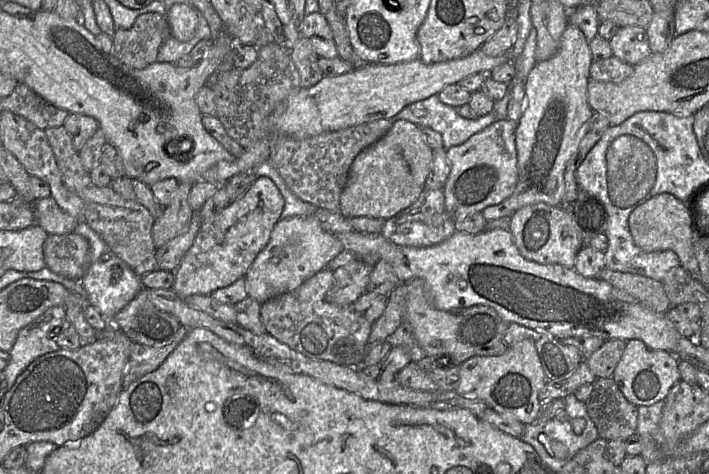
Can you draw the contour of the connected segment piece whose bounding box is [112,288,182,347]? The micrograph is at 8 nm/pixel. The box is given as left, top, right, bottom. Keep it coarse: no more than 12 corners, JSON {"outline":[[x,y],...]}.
{"outline":[[145,288],[112,323],[133,342],[170,344],[182,326]]}

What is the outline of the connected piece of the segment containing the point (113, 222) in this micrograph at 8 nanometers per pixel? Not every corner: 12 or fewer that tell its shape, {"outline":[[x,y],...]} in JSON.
{"outline":[[64,126],[44,130],[83,218],[137,275],[158,268],[155,217],[96,186]]}

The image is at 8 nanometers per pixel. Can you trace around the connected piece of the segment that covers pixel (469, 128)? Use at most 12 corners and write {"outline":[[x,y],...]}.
{"outline":[[438,95],[390,119],[441,134],[445,149],[496,122],[492,112],[464,119]]}

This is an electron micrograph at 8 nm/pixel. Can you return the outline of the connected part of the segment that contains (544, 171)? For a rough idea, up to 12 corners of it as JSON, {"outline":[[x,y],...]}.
{"outline":[[569,24],[530,71],[518,181],[487,221],[560,206],[593,111],[589,42]]}

